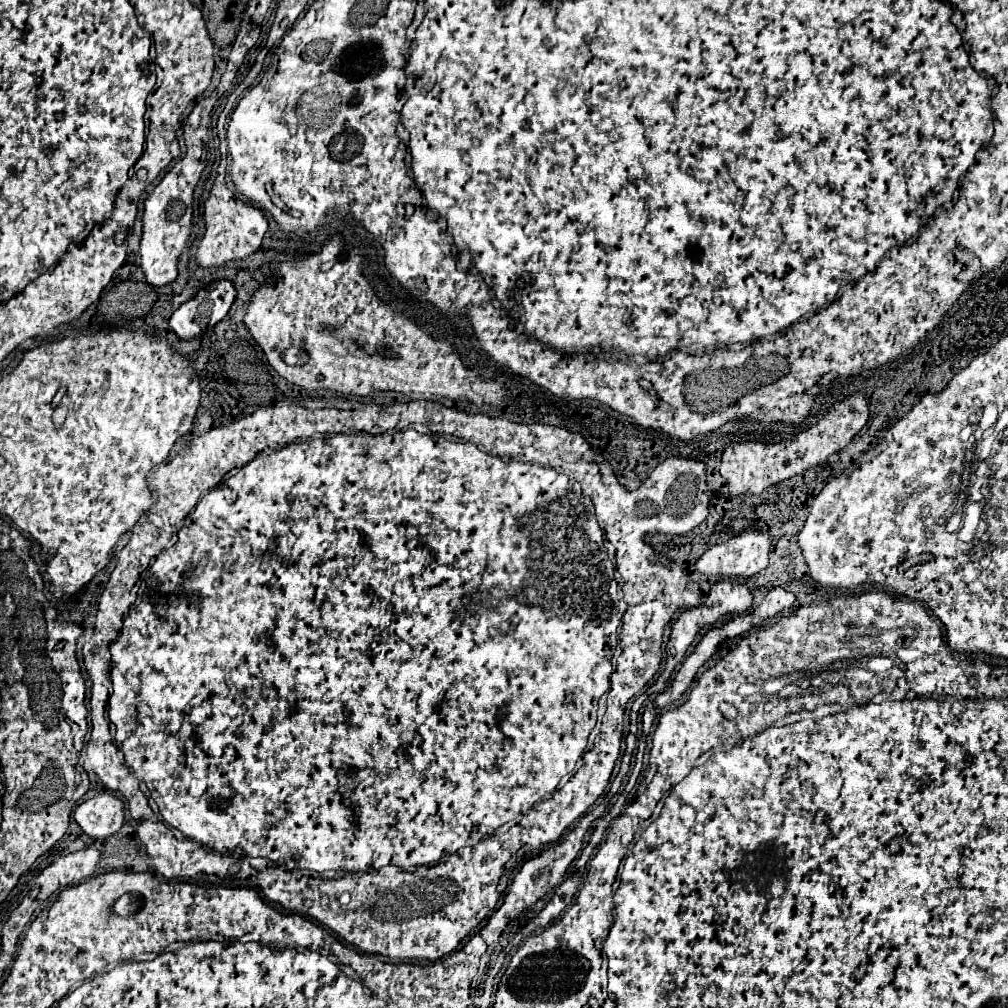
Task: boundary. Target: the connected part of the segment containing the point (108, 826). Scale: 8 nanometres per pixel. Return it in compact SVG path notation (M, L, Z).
M97 794L75 806L73 820L91 838L113 836L125 822L123 800L115 794Z

